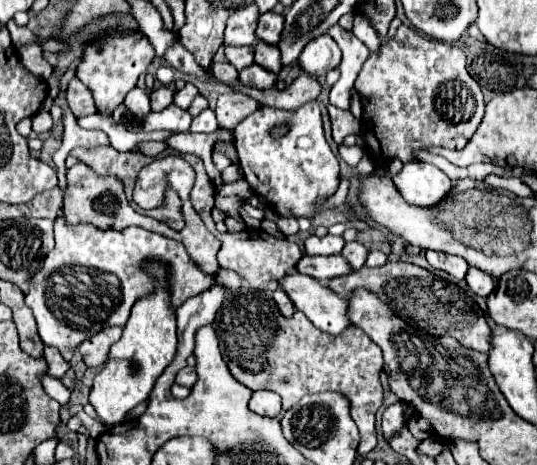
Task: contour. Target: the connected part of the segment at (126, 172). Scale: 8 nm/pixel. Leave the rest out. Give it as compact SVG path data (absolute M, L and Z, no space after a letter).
M98 145L98 147L74 147L70 151L70 155L74 155L78 161L90 165L98 175L116 175L124 181L126 187L126 197L130 199L132 207L136 211L140 211L140 207L132 201L132 191L134 191L134 183L136 177L140 173L140 169L148 163L152 163L156 157L146 157L142 153L136 151L116 151L112 145Z

